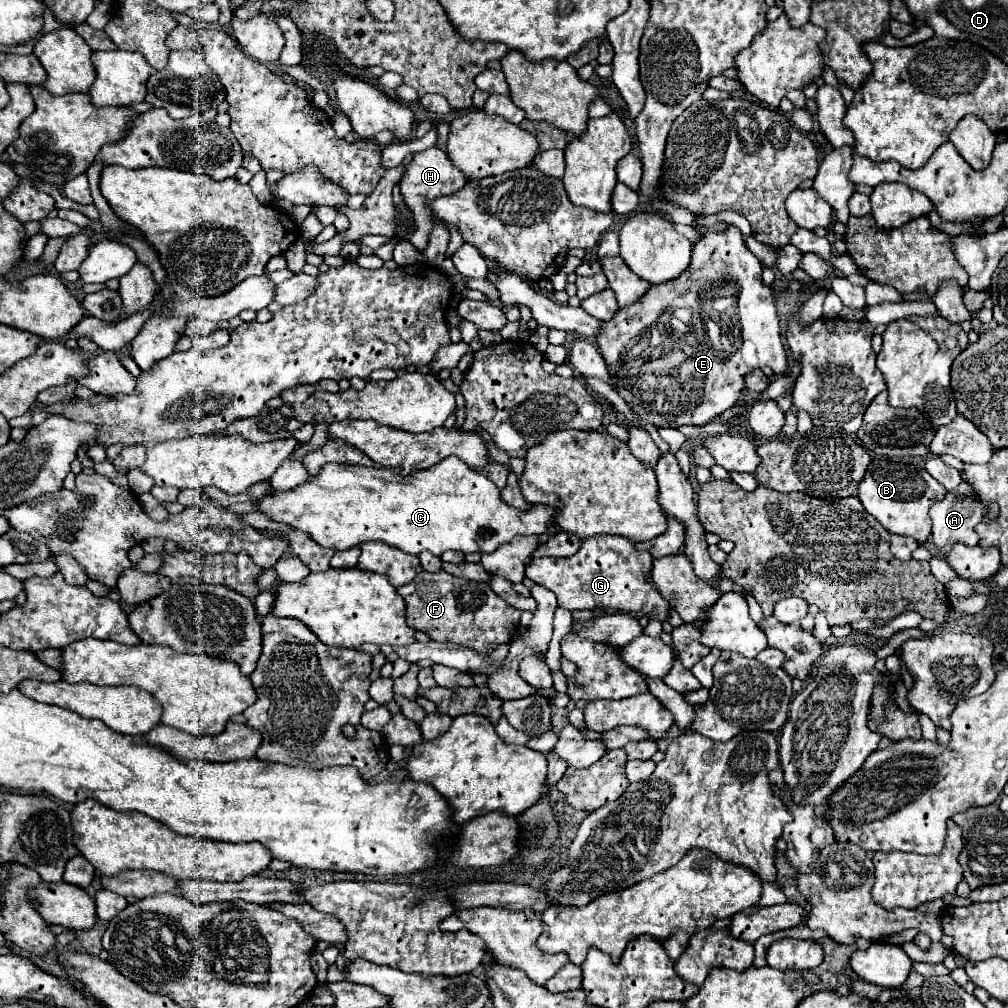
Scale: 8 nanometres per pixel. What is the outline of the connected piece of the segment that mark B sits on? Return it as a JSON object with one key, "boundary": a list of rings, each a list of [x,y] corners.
{"boundary":[[[875,457],[859,483],[857,497],[863,503],[865,511],[873,515],[889,533],[909,535],[919,543],[927,541],[931,535],[929,507],[945,497],[945,487],[933,479],[925,469],[917,469],[907,463],[895,463],[885,457]]]}

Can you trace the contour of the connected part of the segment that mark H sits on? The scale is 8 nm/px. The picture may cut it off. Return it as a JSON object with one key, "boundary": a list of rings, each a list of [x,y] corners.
{"boundary":[[[431,147],[421,153],[415,153],[413,161],[405,169],[399,189],[403,195],[403,203],[409,207],[409,211],[413,213],[413,219],[417,223],[417,233],[411,233],[411,243],[415,245],[417,251],[423,251],[427,247],[427,237],[431,235],[431,225],[435,225],[435,221],[437,221],[435,213],[431,213],[431,207],[425,207],[425,203],[433,201],[437,197],[443,197],[443,195],[451,195],[451,193],[459,191],[465,183],[467,183],[465,175],[449,161],[447,153],[441,151],[439,147]]]}

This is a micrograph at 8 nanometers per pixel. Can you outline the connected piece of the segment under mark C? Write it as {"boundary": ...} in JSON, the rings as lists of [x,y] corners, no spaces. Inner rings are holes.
{"boundary":[[[447,457],[437,465],[425,471],[415,471],[411,475],[401,475],[399,469],[369,469],[359,465],[327,463],[323,469],[319,469],[317,475],[309,477],[305,483],[299,483],[295,489],[275,493],[271,491],[267,497],[263,497],[263,501],[257,501],[257,507],[271,521],[283,523],[295,531],[303,531],[311,535],[315,543],[335,551],[347,551],[365,541],[379,539],[411,555],[417,555],[425,549],[437,557],[447,549],[461,553],[493,553],[501,543],[507,543],[517,535],[547,533],[547,527],[553,523],[555,515],[555,509],[547,505],[531,505],[529,511],[509,507],[501,501],[499,489],[491,485],[487,477],[467,467],[457,457]]]}

